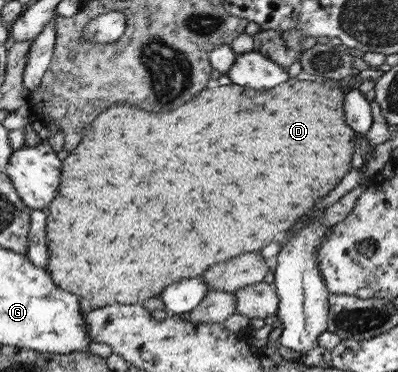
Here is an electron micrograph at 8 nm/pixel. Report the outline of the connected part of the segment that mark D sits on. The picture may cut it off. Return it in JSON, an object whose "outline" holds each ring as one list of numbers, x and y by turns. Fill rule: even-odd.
{"outline":[[288,80,270,90,254,90,230,84,226,88,206,88,204,92,200,92,200,96,196,96,196,100,190,100,172,112,154,114,136,108,108,108,106,112,102,110,102,114,90,124,84,140,62,161,60,188,48,208,42,210,47,216,46,237,50,251,50,262,44,270,58,288,78,295,80,309,87,313,114,303,142,303,162,294,166,284,170,282,199,277,206,270,202,266,212,266,244,252,259,253,264,246,286,234,290,226,320,198,324,198,352,168,352,156,356,154,352,140,356,132,344,120,344,92,338,96,338,90,333,88,330,81,322,86,318,82]]}

